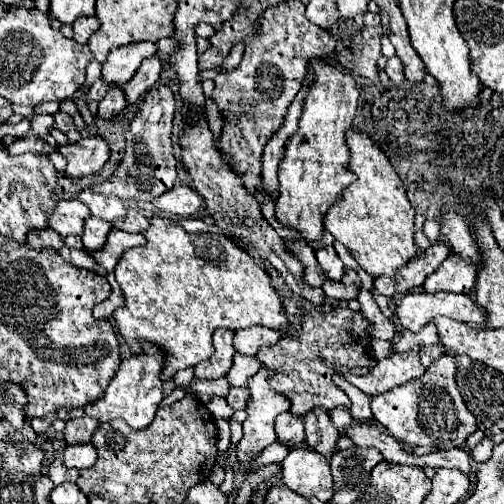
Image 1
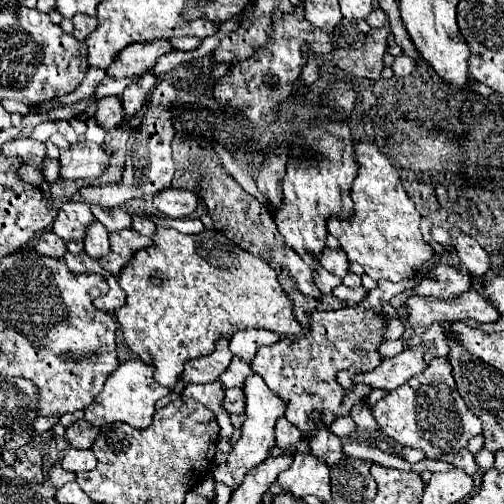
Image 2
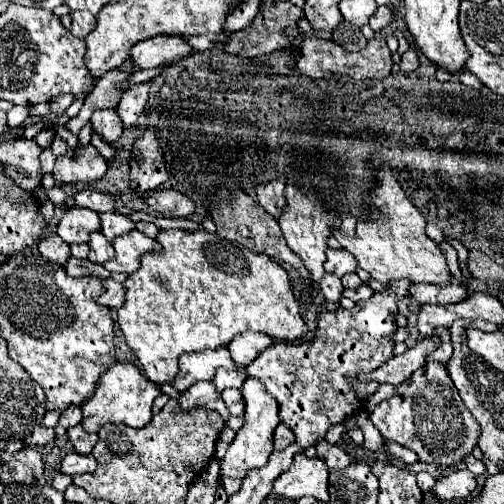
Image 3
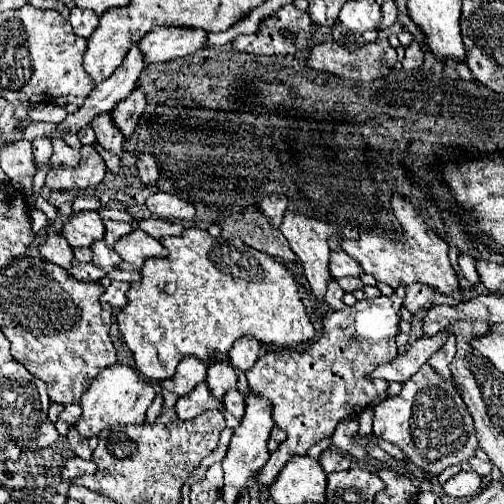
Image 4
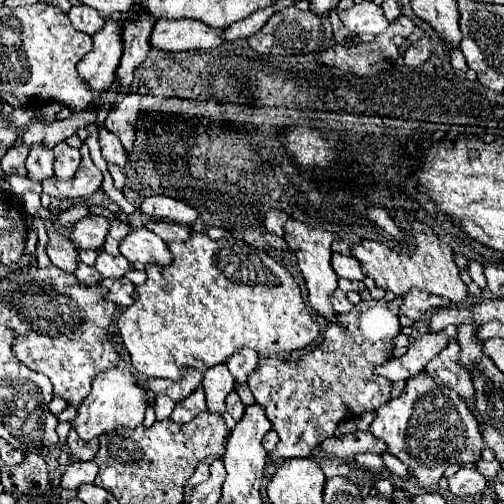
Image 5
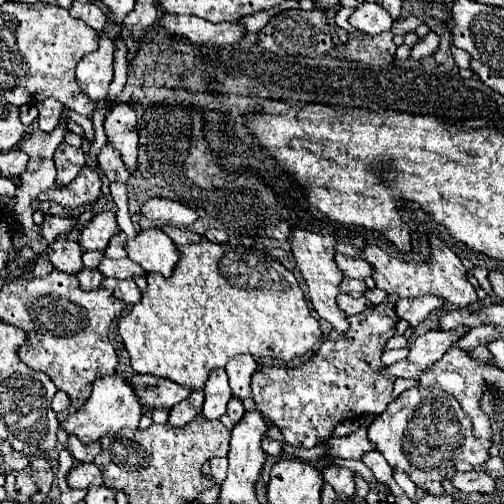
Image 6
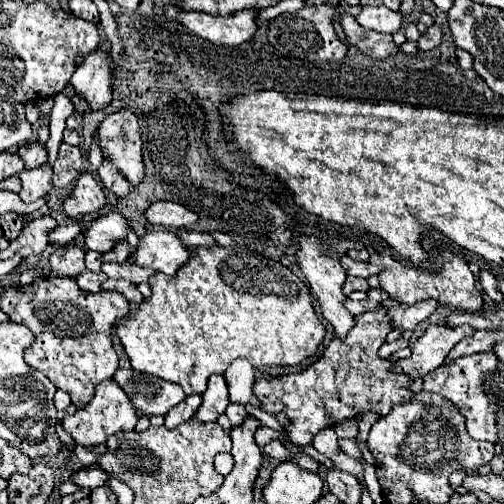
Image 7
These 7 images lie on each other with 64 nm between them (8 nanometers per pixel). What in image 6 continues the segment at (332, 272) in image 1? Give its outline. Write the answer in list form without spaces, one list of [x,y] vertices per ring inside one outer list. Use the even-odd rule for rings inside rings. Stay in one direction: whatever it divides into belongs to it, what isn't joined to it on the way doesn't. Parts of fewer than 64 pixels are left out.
[[[336,254],[334,256],[336,260],[336,266],[342,270],[342,274],[346,278],[368,278],[372,276],[372,266],[368,262],[364,262],[362,258],[348,258],[348,256],[342,256],[342,254]]]

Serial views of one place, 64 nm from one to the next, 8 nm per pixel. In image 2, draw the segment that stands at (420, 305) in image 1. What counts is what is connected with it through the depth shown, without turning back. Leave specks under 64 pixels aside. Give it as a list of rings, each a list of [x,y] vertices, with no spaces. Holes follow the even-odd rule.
[[[468,290],[464,296],[454,296],[452,300],[428,300],[426,296],[410,296],[406,300],[406,310],[408,324],[416,334],[424,334],[432,322],[494,322],[500,316],[498,310],[476,290]]]

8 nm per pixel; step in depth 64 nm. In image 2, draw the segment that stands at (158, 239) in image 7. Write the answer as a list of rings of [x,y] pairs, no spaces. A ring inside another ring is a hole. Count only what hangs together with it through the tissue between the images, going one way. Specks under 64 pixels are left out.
[[[120,230],[120,232],[112,232],[110,234],[110,248],[112,254],[110,256],[102,256],[98,262],[100,266],[104,266],[110,274],[120,274],[120,270],[128,264],[128,260],[132,258],[132,254],[140,248],[152,246],[152,240],[148,236],[142,236],[134,230]]]

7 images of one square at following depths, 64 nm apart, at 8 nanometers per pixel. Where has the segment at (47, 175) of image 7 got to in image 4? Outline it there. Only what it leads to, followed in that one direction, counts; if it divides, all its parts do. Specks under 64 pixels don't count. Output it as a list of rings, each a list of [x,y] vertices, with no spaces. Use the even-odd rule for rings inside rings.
[[[42,136],[42,138],[36,138],[32,144],[34,144],[34,154],[36,154],[34,156],[36,166],[42,168],[44,164],[50,162],[50,156],[52,156],[52,140],[46,138],[46,136]]]

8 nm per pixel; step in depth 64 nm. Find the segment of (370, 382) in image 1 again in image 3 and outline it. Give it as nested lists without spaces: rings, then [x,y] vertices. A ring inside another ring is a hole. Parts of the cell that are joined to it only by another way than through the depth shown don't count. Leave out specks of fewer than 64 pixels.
[[[422,338],[414,348],[408,348],[400,356],[392,356],[386,360],[380,368],[368,372],[366,376],[360,376],[362,380],[376,380],[380,384],[392,384],[400,386],[404,384],[418,368],[426,364],[426,356],[440,344],[438,338]]]

